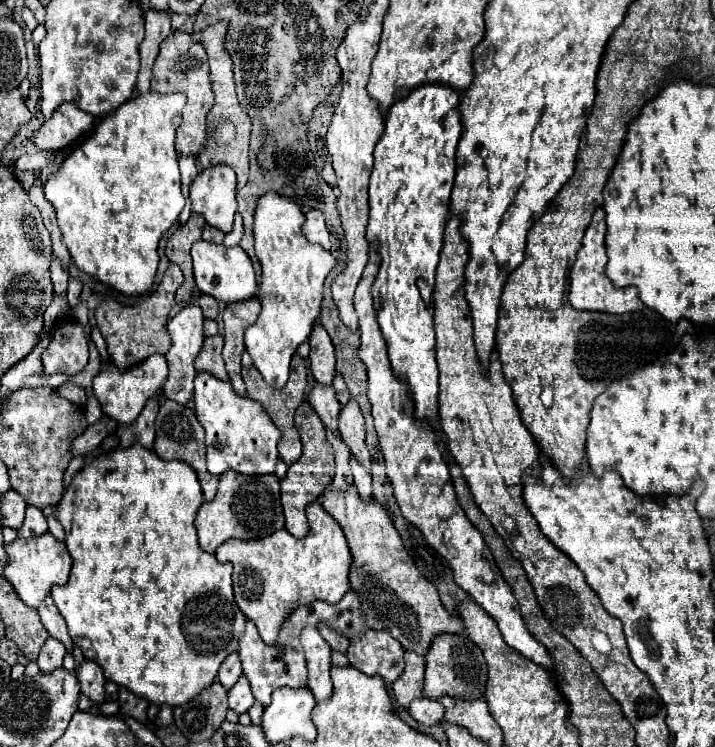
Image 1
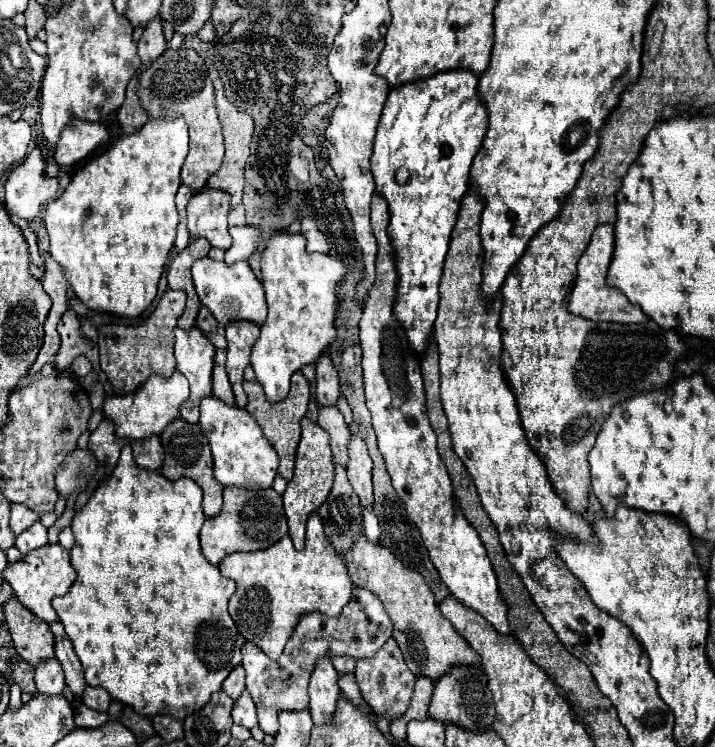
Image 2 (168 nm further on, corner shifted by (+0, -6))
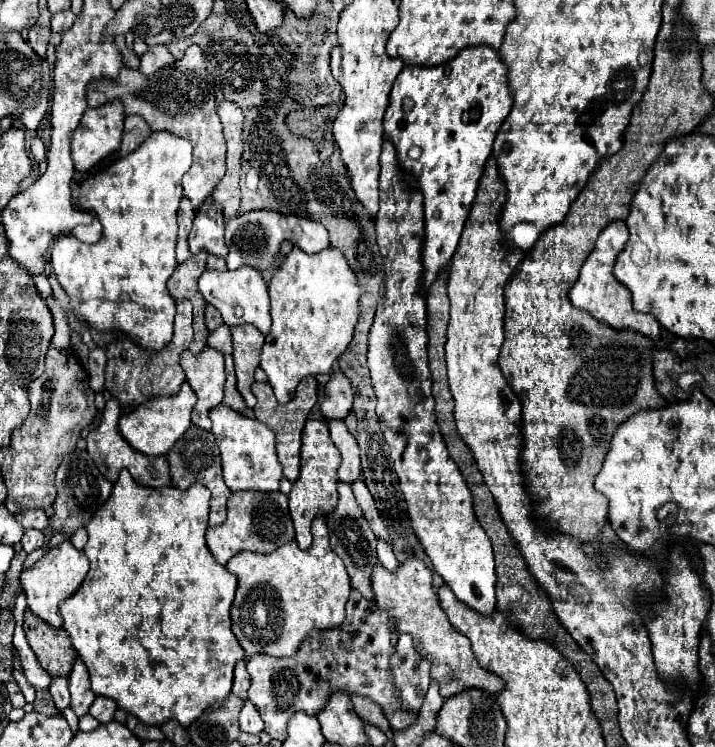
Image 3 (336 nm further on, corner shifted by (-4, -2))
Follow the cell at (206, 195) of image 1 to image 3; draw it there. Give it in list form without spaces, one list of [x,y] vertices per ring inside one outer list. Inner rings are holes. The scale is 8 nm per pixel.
[[[204,210],[196,212],[188,242],[190,242],[190,252],[198,254],[200,250],[208,250],[210,254],[228,256],[228,246],[224,242],[224,224],[226,220],[222,218],[222,210],[208,214]]]

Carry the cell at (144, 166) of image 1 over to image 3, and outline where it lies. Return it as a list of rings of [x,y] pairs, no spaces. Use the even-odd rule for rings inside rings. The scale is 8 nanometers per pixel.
[[[152,132],[134,152],[130,152],[124,158],[118,158],[116,162],[112,162],[108,168],[104,168],[102,172],[96,172],[92,176],[88,176],[82,184],[80,184],[80,196],[78,196],[78,206],[82,210],[90,210],[96,214],[96,218],[102,224],[102,238],[96,244],[82,244],[78,242],[78,238],[74,238],[72,234],[64,234],[64,238],[56,238],[56,242],[52,244],[52,252],[50,252],[50,262],[54,268],[54,274],[60,282],[60,286],[66,290],[66,294],[70,296],[72,302],[72,310],[86,320],[90,326],[94,326],[96,330],[122,330],[126,332],[132,340],[136,340],[138,344],[142,344],[144,348],[150,350],[162,350],[162,346],[166,346],[172,338],[172,324],[174,324],[174,300],[168,294],[166,282],[172,276],[174,268],[176,268],[176,236],[178,236],[178,224],[176,224],[176,212],[178,212],[178,204],[182,198],[182,176],[190,170],[192,164],[192,144],[186,142],[186,138],[180,138],[172,132]]]

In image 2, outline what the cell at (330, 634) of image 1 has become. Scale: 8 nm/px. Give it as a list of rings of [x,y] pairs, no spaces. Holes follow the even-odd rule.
[[[344,656],[332,658],[332,664],[340,674],[354,674],[354,668],[356,668],[356,660],[354,658],[344,658]]]

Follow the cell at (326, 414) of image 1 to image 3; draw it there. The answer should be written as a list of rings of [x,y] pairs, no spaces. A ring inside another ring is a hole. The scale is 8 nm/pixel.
[[[344,420],[328,422],[330,438],[342,454],[342,464],[338,468],[338,478],[344,482],[354,482],[360,474],[360,448],[356,438],[348,432]]]

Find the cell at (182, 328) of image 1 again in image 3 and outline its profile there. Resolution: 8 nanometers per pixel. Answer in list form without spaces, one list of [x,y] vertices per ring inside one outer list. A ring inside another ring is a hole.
[[[206,346],[200,354],[192,354],[190,350],[184,350],[180,362],[186,372],[186,382],[192,386],[192,390],[198,396],[198,402],[192,410],[192,424],[210,430],[208,412],[220,406],[224,396],[226,374],[224,374],[222,352],[210,346]]]

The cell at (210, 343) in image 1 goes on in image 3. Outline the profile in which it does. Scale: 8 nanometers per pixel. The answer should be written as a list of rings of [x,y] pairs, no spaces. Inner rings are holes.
[[[224,356],[226,358],[226,386],[224,386],[224,404],[232,406],[234,410],[238,410],[240,414],[252,416],[252,410],[248,410],[248,406],[244,404],[242,396],[236,390],[236,376],[234,376],[234,364],[232,364],[232,356]]]

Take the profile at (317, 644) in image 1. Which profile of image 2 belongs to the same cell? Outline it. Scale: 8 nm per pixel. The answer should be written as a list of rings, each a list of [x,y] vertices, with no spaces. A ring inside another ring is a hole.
[[[320,658],[320,662],[316,664],[308,694],[310,694],[308,708],[310,708],[314,724],[332,722],[336,704],[340,698],[340,686],[338,686],[338,672],[334,670],[328,658]]]

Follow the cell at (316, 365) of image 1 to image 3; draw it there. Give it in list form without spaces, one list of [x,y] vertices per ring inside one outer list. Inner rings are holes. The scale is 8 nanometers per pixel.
[[[342,372],[330,374],[330,382],[324,386],[324,402],[320,408],[328,420],[346,418],[346,414],[352,410],[350,382]]]

